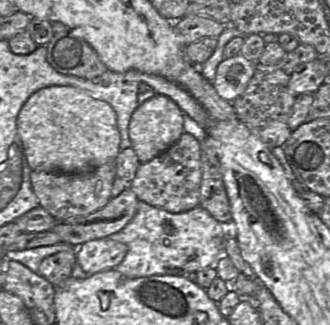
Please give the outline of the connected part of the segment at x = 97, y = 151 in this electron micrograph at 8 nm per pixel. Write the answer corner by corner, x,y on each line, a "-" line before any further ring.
48,86
33,93
22,106
16,127
32,171
84,173
115,161
120,152
112,107
71,86

